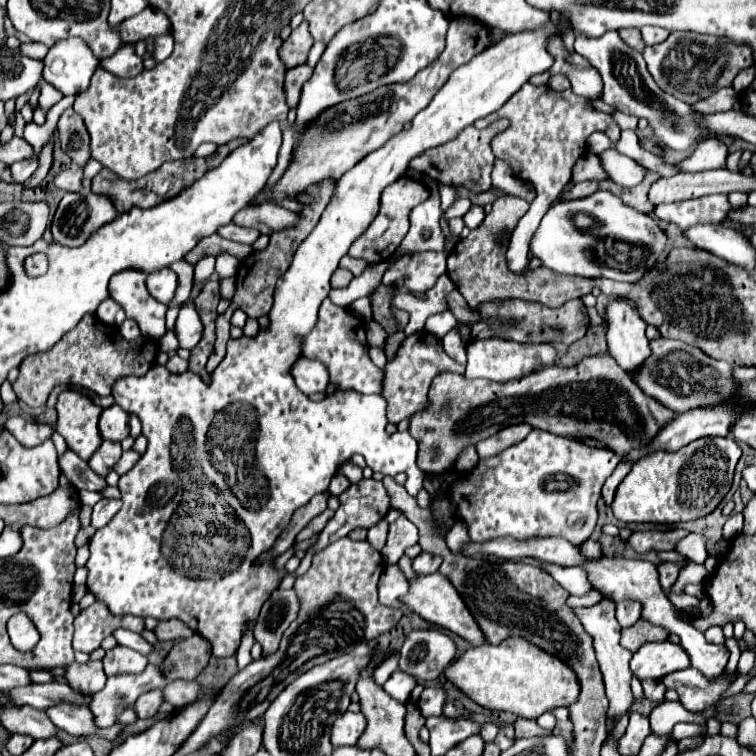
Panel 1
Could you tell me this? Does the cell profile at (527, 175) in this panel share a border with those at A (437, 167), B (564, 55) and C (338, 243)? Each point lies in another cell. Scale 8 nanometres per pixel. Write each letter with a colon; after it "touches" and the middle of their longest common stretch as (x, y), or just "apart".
A: touches (494, 135)
B: touches (579, 95)
C: touches (501, 106)

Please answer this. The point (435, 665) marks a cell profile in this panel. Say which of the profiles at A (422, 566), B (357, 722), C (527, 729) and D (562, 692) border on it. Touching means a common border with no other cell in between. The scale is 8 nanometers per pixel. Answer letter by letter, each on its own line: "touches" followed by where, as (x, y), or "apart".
A: apart
B: apart
C: apart
D: touches (448, 665)

